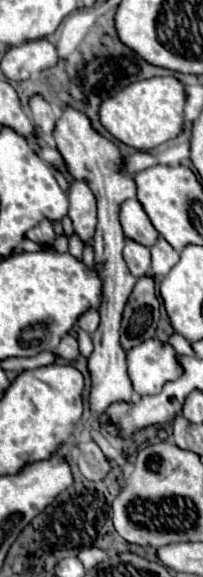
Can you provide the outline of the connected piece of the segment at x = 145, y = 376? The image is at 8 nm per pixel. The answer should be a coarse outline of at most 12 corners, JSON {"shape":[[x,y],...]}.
{"shape":[[148,339],[128,351],[138,395],[154,395],[182,375],[168,343]]}

